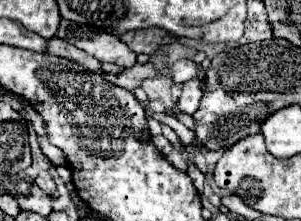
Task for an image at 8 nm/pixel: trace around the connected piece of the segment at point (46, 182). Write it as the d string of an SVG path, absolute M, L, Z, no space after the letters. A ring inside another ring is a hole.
M40 172L36 178L36 184L46 192L46 194L54 194L56 192L56 182L48 172Z

